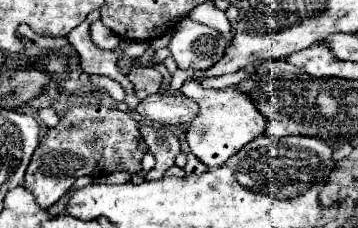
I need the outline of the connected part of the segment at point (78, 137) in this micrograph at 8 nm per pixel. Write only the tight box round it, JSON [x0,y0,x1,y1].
[24,106,148,208]

